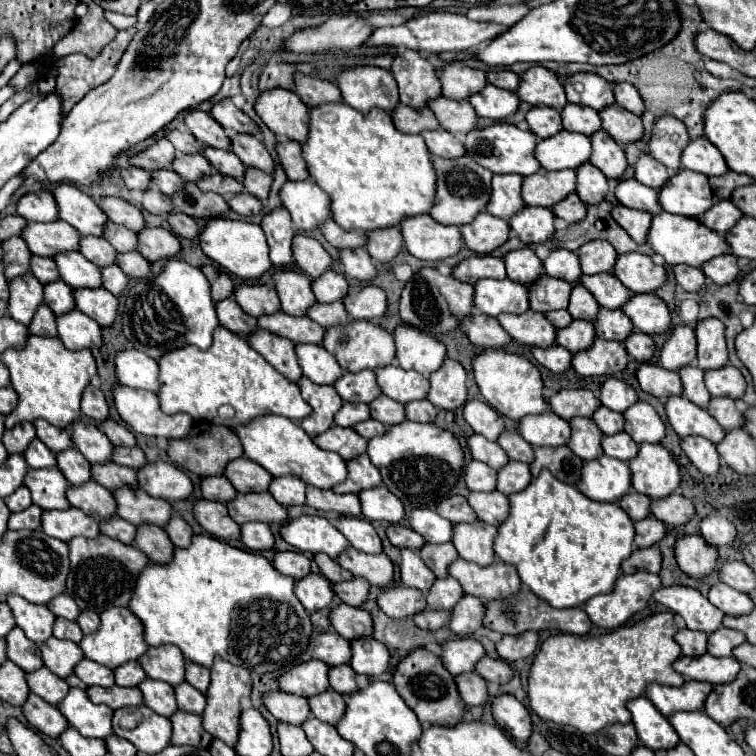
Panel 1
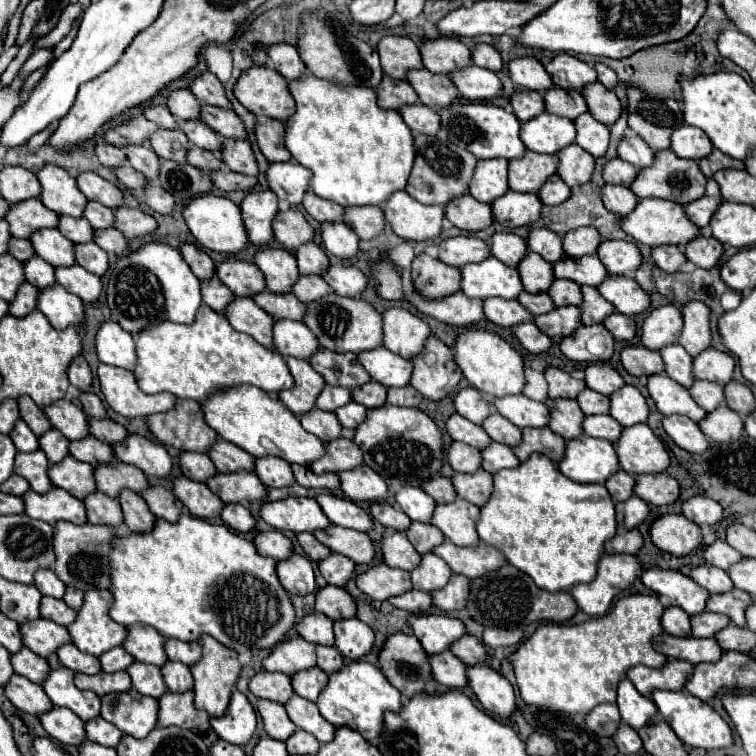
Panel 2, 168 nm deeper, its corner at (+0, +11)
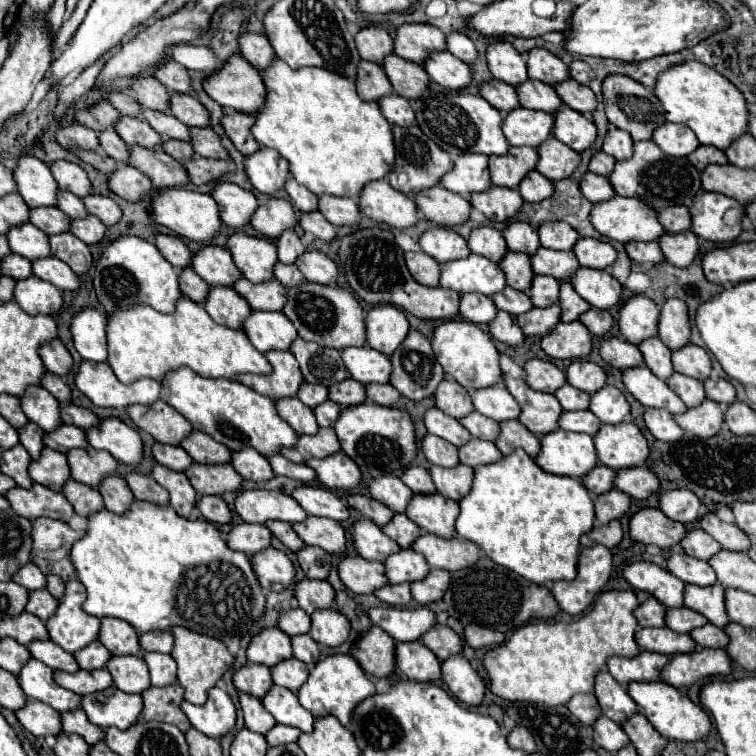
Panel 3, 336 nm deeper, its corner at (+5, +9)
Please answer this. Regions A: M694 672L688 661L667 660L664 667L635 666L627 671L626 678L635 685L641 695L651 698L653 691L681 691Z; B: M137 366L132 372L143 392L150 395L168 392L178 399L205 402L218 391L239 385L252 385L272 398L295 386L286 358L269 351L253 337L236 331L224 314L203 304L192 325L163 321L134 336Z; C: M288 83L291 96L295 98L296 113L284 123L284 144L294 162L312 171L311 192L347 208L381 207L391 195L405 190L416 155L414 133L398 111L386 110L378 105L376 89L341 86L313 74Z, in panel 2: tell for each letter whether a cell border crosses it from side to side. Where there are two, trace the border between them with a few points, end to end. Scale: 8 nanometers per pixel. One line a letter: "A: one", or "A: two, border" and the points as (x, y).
A: one
B: one
C: one

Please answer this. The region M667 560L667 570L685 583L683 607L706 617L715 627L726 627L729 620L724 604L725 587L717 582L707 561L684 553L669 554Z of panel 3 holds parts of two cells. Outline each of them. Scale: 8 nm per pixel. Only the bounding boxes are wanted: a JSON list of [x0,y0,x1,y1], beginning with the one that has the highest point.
[[667,553,717,587],[683,582,729,627]]

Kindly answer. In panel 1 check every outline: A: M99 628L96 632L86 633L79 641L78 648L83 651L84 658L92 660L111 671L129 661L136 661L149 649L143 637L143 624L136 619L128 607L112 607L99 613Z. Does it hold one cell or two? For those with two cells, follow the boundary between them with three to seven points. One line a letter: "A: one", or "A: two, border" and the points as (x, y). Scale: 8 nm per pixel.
A: one

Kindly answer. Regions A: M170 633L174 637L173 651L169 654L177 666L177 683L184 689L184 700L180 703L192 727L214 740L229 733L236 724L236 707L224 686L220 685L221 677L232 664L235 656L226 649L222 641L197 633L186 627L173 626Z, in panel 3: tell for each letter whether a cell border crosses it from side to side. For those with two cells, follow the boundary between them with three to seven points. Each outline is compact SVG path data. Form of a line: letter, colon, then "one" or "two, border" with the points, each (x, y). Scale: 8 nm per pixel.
A: two, border (219, 684), (212, 686), (208, 690), (205, 701), (201, 704), (194, 704), (184, 700)

